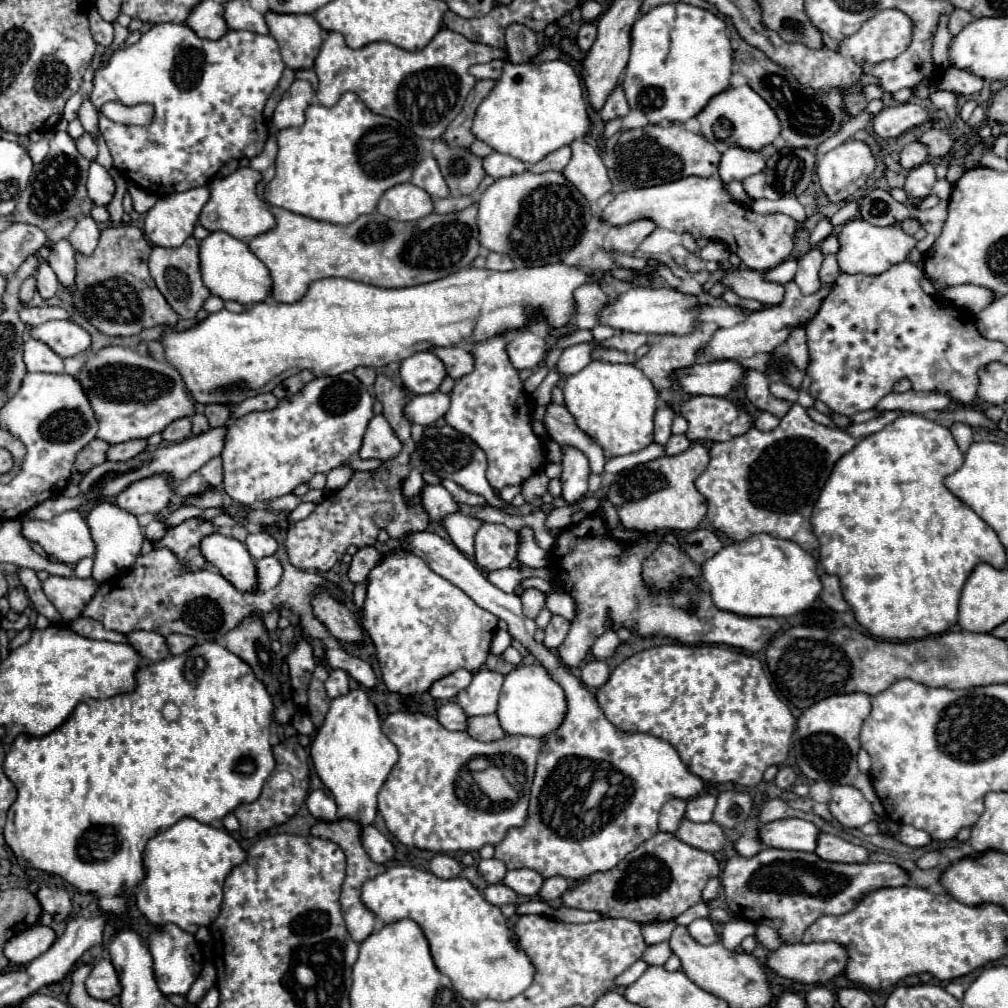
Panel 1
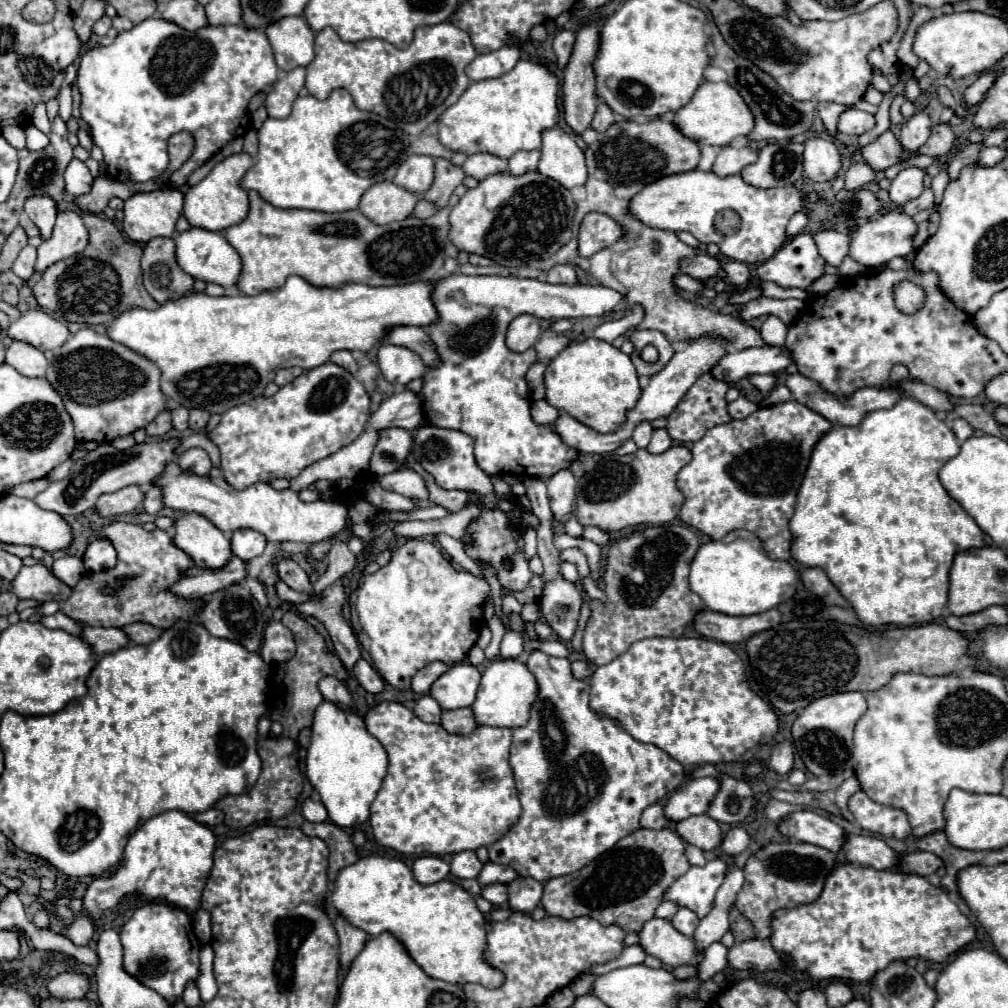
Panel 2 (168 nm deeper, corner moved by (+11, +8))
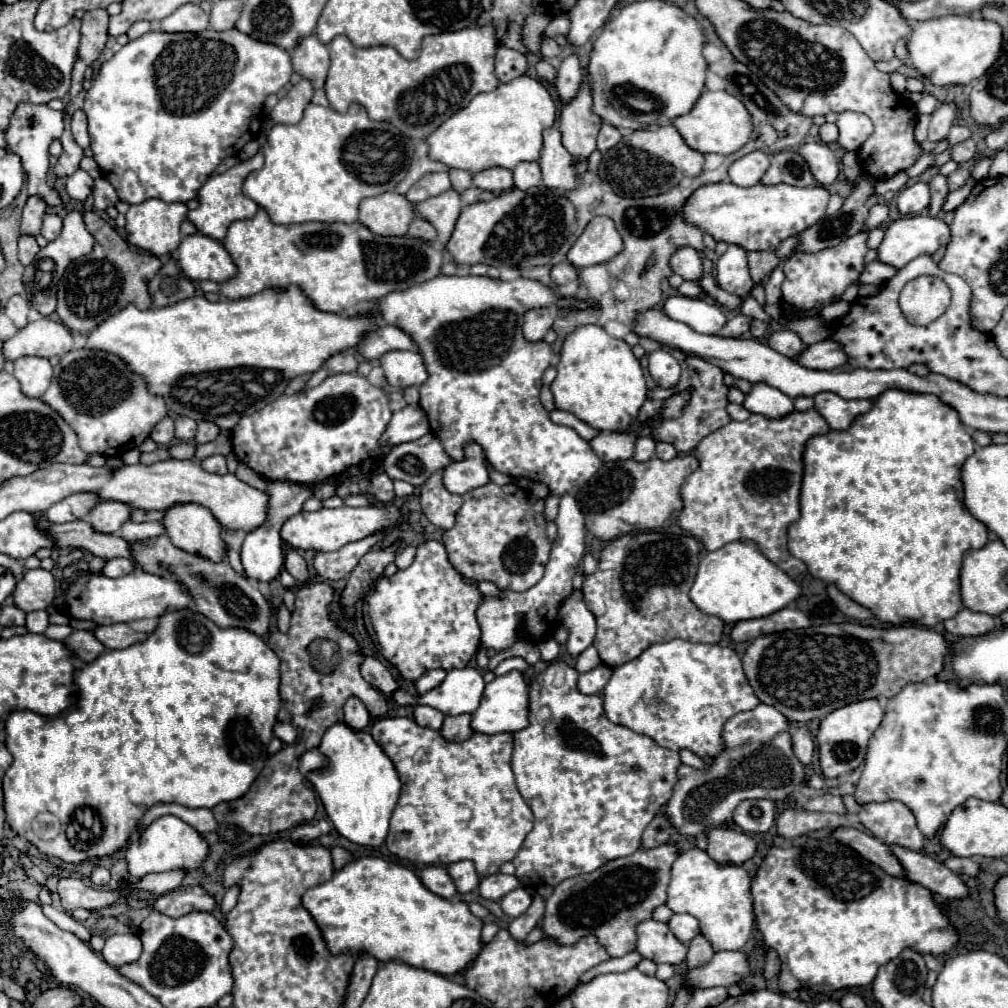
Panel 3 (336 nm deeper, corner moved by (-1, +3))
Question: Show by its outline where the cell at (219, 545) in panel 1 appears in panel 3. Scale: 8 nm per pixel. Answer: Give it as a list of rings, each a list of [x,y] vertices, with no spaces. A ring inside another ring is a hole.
[[[176,503],[164,511],[162,525],[176,547],[204,555],[210,561],[224,557],[220,523],[206,507],[198,503]]]

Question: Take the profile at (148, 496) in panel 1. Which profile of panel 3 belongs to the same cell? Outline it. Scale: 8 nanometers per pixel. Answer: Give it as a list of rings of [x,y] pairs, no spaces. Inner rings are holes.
[[[100,501],[90,513],[88,513],[88,523],[98,531],[98,533],[116,533],[122,523],[130,519],[130,507],[124,507],[124,503],[104,503]]]

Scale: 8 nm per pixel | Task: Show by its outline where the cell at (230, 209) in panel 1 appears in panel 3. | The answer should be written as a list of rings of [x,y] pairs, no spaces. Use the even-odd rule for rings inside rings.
[[[262,132],[258,136],[260,148],[252,159],[240,161],[236,167],[232,167],[232,169],[228,169],[228,171],[224,171],[224,173],[210,175],[208,181],[202,185],[202,189],[198,191],[198,203],[200,203],[200,205],[198,205],[196,209],[188,211],[188,219],[196,225],[196,229],[198,229],[200,233],[204,233],[204,235],[208,235],[208,237],[212,237],[212,239],[222,241],[222,239],[226,237],[226,231],[228,231],[230,223],[234,223],[234,221],[238,221],[238,219],[250,219],[250,217],[256,215],[258,205],[256,205],[252,199],[248,199],[248,197],[242,195],[242,183],[244,183],[244,179],[246,179],[248,173],[252,173],[252,171],[256,171],[256,169],[262,167],[262,163],[264,163],[262,147],[266,142],[266,137],[265,132]]]

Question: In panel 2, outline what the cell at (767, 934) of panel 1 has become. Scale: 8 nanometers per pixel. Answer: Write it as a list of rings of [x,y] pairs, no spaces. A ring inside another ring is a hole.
[[[662,902],[658,908],[656,908],[656,918],[666,918],[666,920],[672,920],[672,916],[676,914],[680,906],[676,906],[676,902]]]

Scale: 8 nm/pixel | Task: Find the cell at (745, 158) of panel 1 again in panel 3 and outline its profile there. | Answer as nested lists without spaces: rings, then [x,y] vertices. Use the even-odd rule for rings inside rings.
[[[752,151],[732,163],[730,181],[740,187],[752,187],[762,179],[768,167],[770,167],[770,157],[762,151]]]

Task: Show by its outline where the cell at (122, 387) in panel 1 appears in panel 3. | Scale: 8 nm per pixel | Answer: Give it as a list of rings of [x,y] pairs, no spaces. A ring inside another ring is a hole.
[[[74,349],[66,353],[60,359],[60,363],[54,367],[52,383],[40,399],[48,403],[56,413],[60,413],[62,419],[76,431],[82,451],[90,455],[104,455],[104,457],[118,457],[128,449],[140,447],[142,441],[150,435],[152,427],[168,415],[164,399],[152,395],[140,375],[134,375],[116,355],[104,351]]]

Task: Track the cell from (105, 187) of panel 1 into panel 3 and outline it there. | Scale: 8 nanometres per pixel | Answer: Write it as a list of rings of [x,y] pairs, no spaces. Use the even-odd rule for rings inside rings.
[[[82,169],[72,173],[68,177],[68,181],[66,181],[66,191],[76,201],[84,201],[92,193],[92,187],[94,187],[92,177],[86,171],[82,171]]]

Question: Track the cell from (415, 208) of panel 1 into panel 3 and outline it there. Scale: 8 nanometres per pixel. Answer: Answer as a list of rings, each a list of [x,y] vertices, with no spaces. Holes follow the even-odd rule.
[[[394,191],[368,197],[360,203],[360,223],[376,235],[406,235],[408,225],[416,217],[414,205]]]

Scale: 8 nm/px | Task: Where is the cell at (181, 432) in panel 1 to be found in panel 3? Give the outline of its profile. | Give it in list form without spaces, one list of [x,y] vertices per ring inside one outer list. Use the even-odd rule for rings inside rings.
[[[164,417],[160,423],[156,423],[156,427],[150,433],[152,441],[158,443],[160,447],[168,447],[174,443],[174,421],[170,417]]]

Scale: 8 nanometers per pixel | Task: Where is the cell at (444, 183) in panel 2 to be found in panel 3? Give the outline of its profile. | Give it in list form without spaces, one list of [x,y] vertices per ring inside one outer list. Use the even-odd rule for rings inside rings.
[[[452,189],[416,205],[416,215],[420,215],[422,219],[428,219],[428,223],[436,227],[436,233],[442,245],[446,245],[446,241],[450,239],[460,211],[462,211],[460,195]]]

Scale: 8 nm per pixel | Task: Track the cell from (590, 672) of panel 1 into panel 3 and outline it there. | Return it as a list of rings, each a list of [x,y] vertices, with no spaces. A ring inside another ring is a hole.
[[[600,663],[598,667],[594,667],[592,671],[586,671],[580,675],[578,679],[578,691],[584,695],[600,695],[604,685],[608,683],[612,675],[612,669],[604,663]]]

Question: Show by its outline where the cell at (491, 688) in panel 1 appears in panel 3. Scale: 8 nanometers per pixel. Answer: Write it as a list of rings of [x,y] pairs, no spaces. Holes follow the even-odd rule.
[[[464,667],[450,669],[446,673],[446,679],[424,695],[410,695],[408,691],[398,689],[394,693],[394,701],[398,705],[436,707],[444,715],[462,715],[476,711],[476,707],[480,705],[482,691],[484,691],[482,675],[472,667]]]

